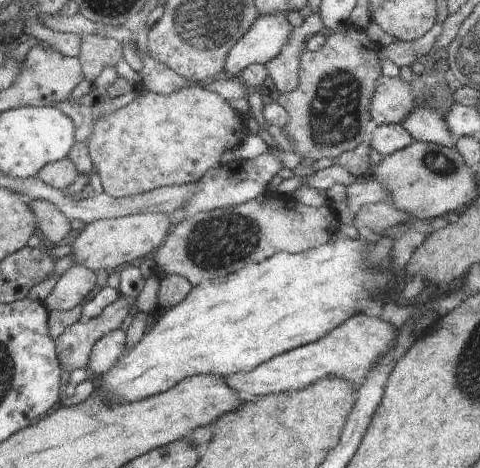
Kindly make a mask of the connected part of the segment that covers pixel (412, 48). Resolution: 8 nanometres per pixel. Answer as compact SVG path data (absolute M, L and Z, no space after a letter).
M436 23L422 38L402 42L396 41L386 46L381 46L376 52L379 61L391 61L395 67L408 66L417 60L426 61L426 54L433 49L433 41L441 35L443 24Z

